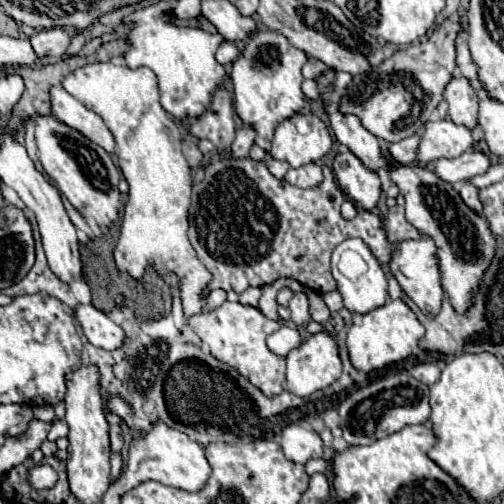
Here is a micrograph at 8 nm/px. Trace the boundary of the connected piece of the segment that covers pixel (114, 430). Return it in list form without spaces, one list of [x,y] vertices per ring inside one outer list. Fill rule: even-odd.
[[[113,424],[109,428],[109,438],[111,438],[111,450],[113,452],[121,452],[121,448],[123,448],[123,436],[121,436],[119,424]]]

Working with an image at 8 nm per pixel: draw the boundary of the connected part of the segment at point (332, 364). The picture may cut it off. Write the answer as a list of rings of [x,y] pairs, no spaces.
[[[329,332],[313,334],[301,348],[291,350],[287,356],[287,384],[285,388],[295,396],[309,396],[321,388],[331,386],[341,376],[341,360],[335,338]]]

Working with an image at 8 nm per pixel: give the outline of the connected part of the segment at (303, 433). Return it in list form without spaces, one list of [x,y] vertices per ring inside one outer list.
[[[299,423],[290,424],[283,430],[281,446],[285,456],[299,464],[323,456],[323,440],[319,438],[319,434],[305,430]]]

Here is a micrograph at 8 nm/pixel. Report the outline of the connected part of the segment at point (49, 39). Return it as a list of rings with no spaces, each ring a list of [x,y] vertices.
[[[51,28],[51,30],[35,32],[29,40],[33,52],[39,58],[45,58],[45,56],[63,56],[71,42],[71,36],[63,28]]]

